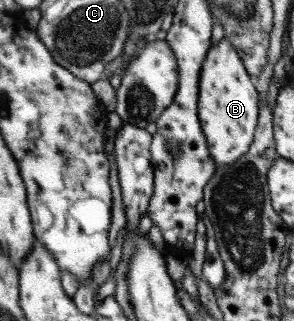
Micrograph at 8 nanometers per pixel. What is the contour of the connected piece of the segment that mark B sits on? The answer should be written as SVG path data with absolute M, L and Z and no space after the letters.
M222 38L208 48L198 77L197 116L209 156L215 167L240 159L253 142L259 105L253 80L228 41Z

